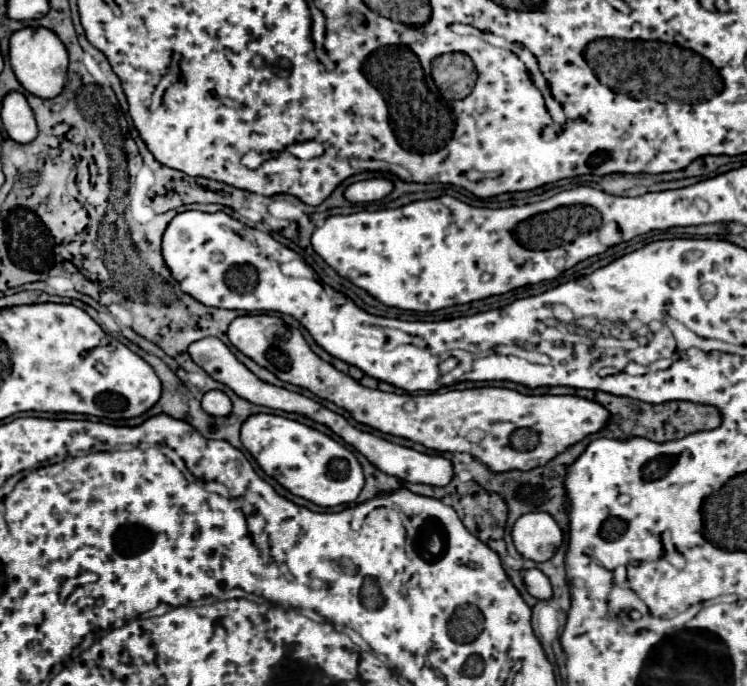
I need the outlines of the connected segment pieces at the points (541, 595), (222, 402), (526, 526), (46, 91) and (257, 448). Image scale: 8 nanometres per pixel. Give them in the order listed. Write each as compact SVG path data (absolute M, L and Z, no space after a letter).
M537 568L525 570L525 572L523 572L523 582L525 582L527 592L529 592L531 596L539 598L539 600L549 600L551 594L553 594L553 588L551 588L549 578L547 578L541 570L537 570Z
M211 390L203 396L203 410L211 416L229 416L231 414L231 400L225 392Z
M529 512L517 518L511 536L517 552L533 562L549 560L563 542L557 522L545 512Z
M21 28L13 34L11 46L9 46L9 62L11 68L21 82L21 86L39 98L55 98L61 94L65 80L67 80L67 50L63 42L47 28Z
M255 414L241 426L241 442L267 476L275 478L291 494L317 506L349 504L363 488L363 470L353 452L301 422L275 414Z

